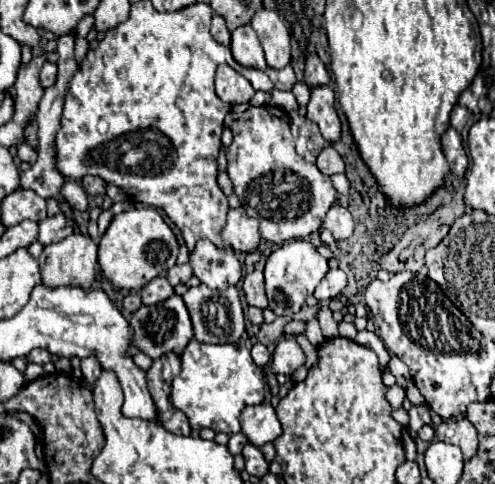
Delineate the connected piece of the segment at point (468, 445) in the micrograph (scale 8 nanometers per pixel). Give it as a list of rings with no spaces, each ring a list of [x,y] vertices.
[[[466,416],[442,422],[438,426],[438,436],[444,442],[460,446],[460,450],[464,454],[464,460],[470,460],[476,454],[476,450],[478,450],[476,428],[470,424],[470,420],[466,420]]]

